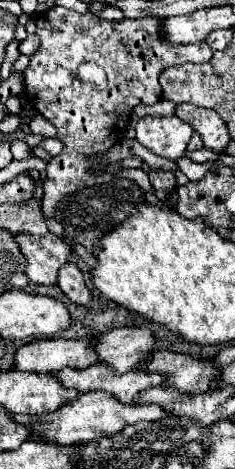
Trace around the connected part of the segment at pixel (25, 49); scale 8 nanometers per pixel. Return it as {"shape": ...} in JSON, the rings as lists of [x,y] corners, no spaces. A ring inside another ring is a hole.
{"shape":[[[29,34],[29,36],[19,44],[19,52],[31,56],[33,50],[37,50],[37,46],[39,46],[39,36],[37,36],[37,34]]]}

